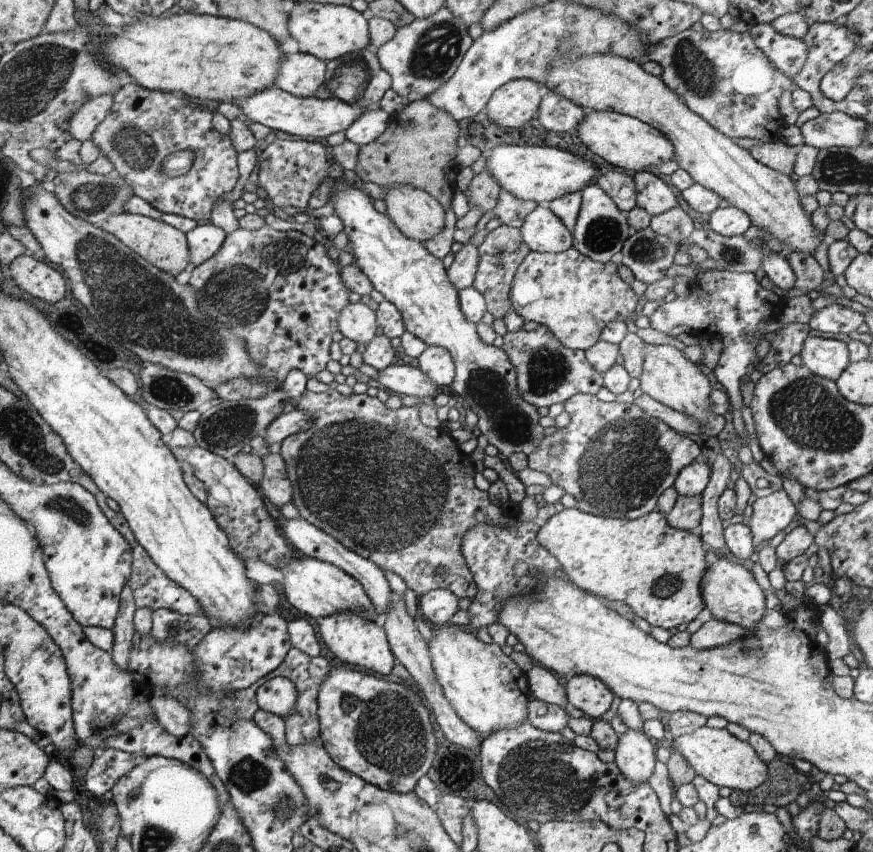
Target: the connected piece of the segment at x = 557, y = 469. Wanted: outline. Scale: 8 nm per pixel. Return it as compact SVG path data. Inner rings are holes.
M578 393L565 402L565 411L571 416L568 426L544 439L539 451L528 456L527 467L545 472L553 484L572 494L582 512L628 520L648 515L658 508L663 492L673 486L682 468L696 460L700 454L700 446L690 440L688 435L670 428L664 421L649 415L634 403L604 402L596 395ZM548 440L558 440L561 445L561 451L554 456L548 452Z

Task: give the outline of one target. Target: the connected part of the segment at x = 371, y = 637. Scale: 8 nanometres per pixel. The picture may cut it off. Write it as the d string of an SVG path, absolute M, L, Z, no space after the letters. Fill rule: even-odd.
M342 611L329 617L324 617L320 624L320 636L342 662L352 664L356 668L364 668L365 671L378 672L388 676L395 665L394 653L387 641L387 633L382 626L374 620L368 620L352 611Z

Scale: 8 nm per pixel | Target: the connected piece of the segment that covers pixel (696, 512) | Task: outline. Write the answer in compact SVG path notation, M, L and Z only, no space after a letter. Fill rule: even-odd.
M702 494L697 495L678 495L671 511L667 513L668 524L675 529L691 531L698 528L703 515L701 504L703 503Z

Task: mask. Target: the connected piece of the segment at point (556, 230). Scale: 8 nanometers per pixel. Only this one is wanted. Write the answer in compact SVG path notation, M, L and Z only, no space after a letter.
M537 207L523 220L522 240L531 251L558 254L573 246L574 234L552 208Z

